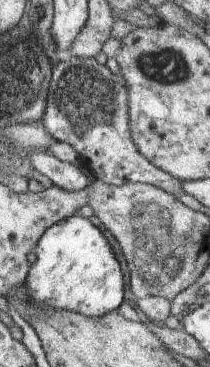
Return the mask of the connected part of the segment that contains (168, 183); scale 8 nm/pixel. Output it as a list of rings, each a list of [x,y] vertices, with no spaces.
[[[94,57],[60,61],[52,68],[46,100],[42,120],[46,130],[54,140],[73,146],[96,179],[117,187],[124,183],[148,183],[176,198],[184,194],[181,180],[154,166],[135,147],[129,127],[127,84],[120,74],[113,74]]]

